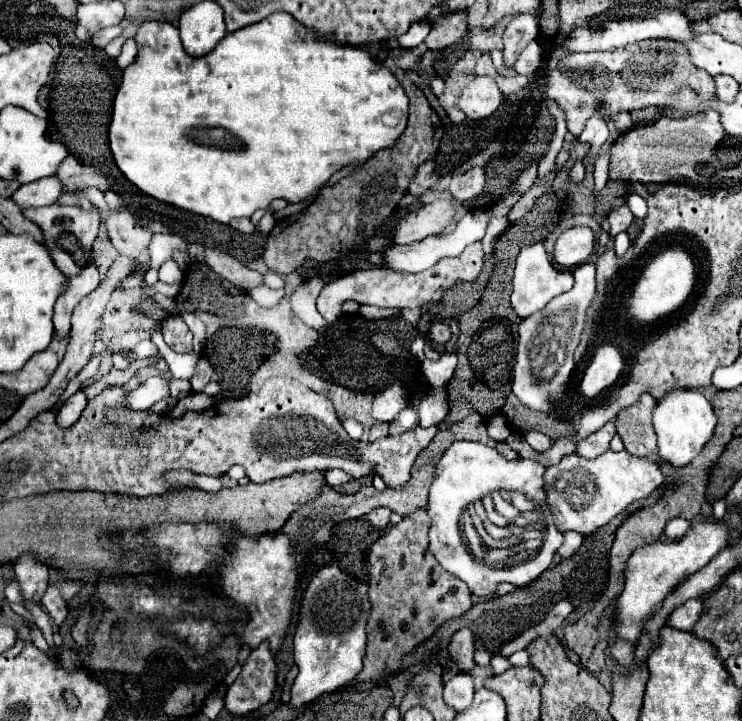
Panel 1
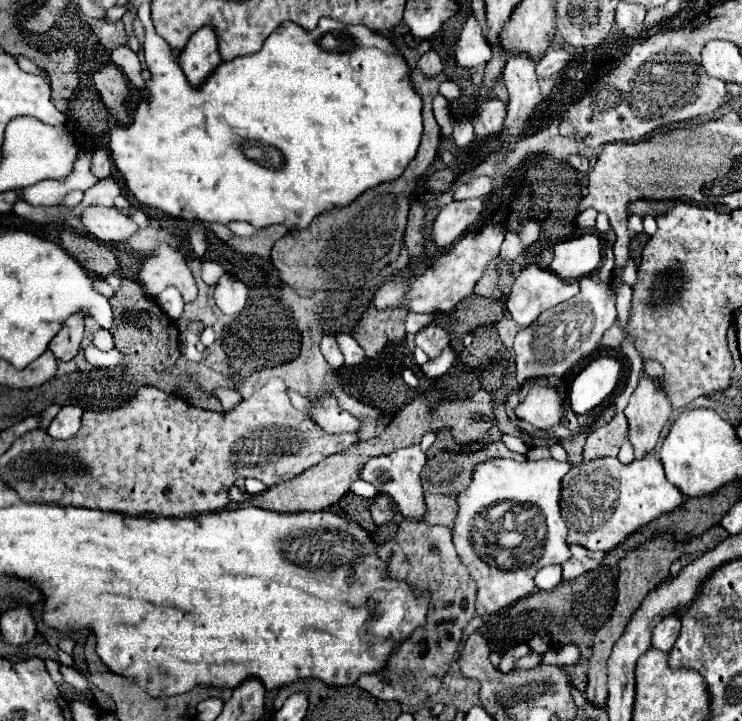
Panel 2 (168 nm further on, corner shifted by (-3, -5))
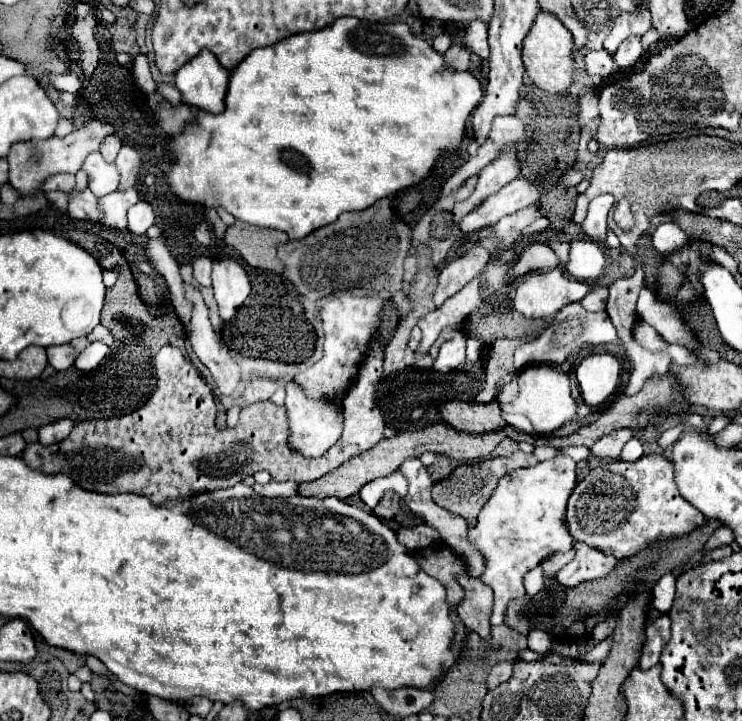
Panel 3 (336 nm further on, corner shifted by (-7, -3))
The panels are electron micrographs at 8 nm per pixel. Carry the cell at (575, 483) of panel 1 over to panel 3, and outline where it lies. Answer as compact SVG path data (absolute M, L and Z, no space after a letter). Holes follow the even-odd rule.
M650 454L638 458L636 462L616 460L616 462L604 462L602 466L594 468L582 482L576 484L568 500L566 522L574 540L586 542L608 556L624 560L640 554L646 546L652 546L656 542L664 542L668 538L682 538L690 534L692 530L702 526L706 518L694 506L690 506L690 502L686 502L676 490L672 462L660 454Z

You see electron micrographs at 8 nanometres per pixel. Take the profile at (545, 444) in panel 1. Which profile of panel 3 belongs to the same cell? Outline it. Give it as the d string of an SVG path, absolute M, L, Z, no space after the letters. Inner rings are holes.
M570 446L570 448L562 448L560 452L572 456L576 462L580 462L580 460L584 460L584 458L590 456L590 450L586 446Z

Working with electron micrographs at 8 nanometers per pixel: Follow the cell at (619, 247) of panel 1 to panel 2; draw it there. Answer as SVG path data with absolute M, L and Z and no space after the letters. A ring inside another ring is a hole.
M628 258L622 266L616 268L616 274L628 284L628 286L634 286L636 282L636 262L632 258Z

